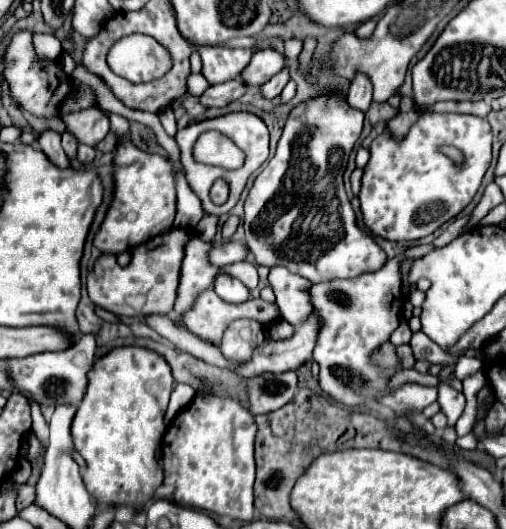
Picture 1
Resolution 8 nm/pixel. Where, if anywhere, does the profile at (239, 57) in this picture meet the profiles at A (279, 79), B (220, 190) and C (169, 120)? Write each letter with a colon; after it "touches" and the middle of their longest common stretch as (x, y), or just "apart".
A: apart
B: apart
C: apart

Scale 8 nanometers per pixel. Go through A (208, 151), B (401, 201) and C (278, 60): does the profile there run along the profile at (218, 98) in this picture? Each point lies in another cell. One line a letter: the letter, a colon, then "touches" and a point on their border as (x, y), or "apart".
A: apart
B: apart
C: touches (243, 82)

